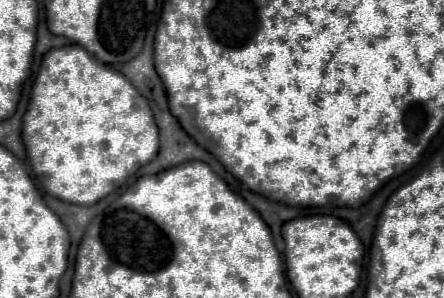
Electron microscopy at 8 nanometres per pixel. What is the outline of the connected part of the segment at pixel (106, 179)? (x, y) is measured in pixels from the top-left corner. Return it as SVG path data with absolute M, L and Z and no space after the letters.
M81 46L53 48L45 54L33 82L31 100L23 114L23 144L33 172L45 192L71 204L95 204L119 188L159 150L159 132L147 100L115 68L97 62Z

